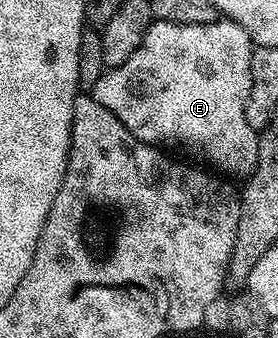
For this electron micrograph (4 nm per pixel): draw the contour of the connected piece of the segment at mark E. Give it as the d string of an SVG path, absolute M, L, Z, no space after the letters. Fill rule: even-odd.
M229 19L203 25L155 21L148 35L144 35L144 43L136 47L136 55L132 55L128 63L103 73L92 95L108 107L108 111L112 111L112 115L116 115L136 139L166 151L179 149L187 153L182 154L187 158L207 161L202 163L227 178L245 179L253 173L258 162L259 130L248 127L246 118L246 104L252 91L254 50L248 31Z

